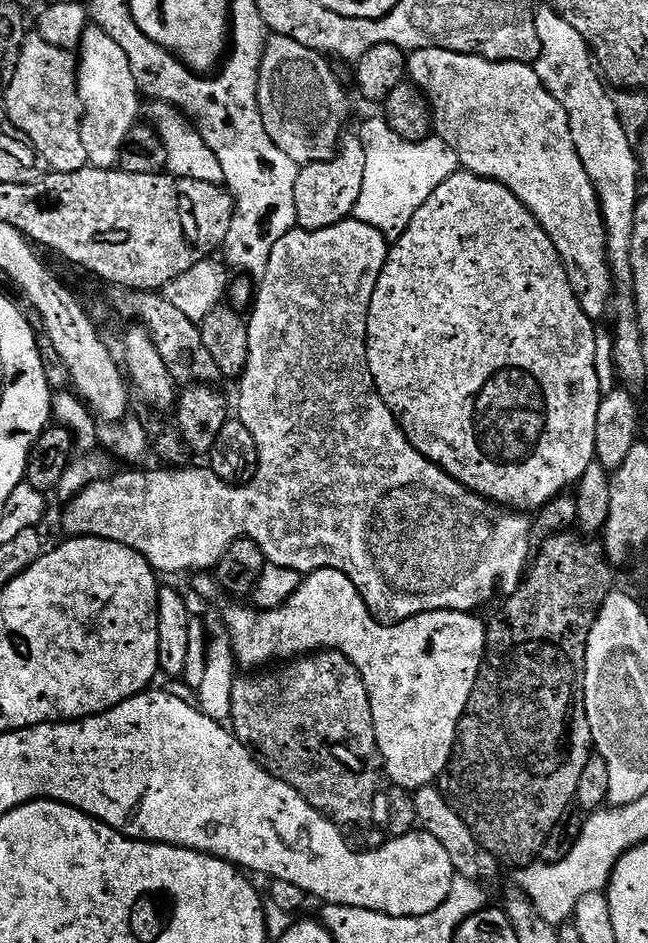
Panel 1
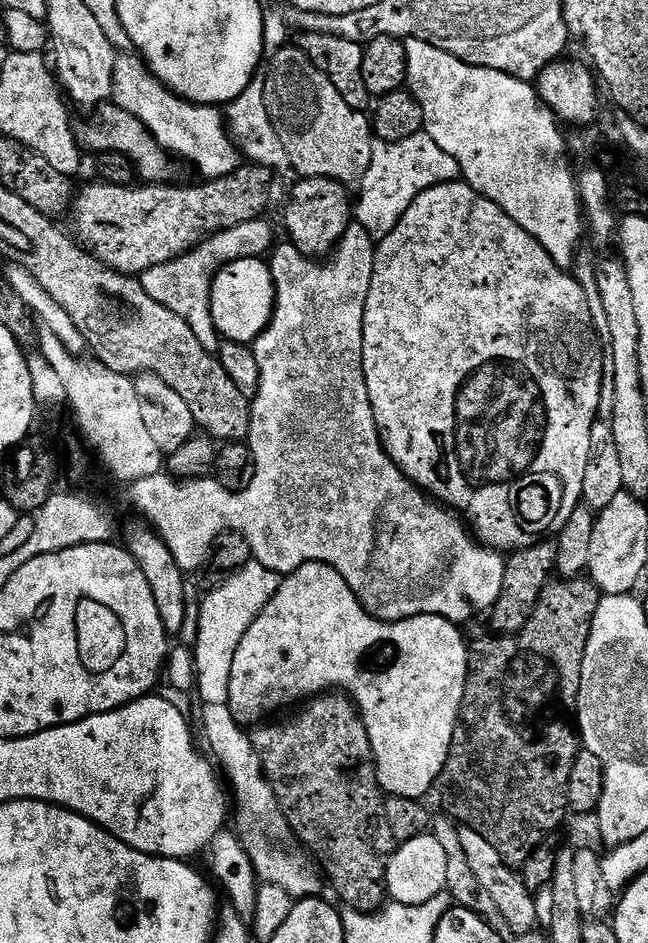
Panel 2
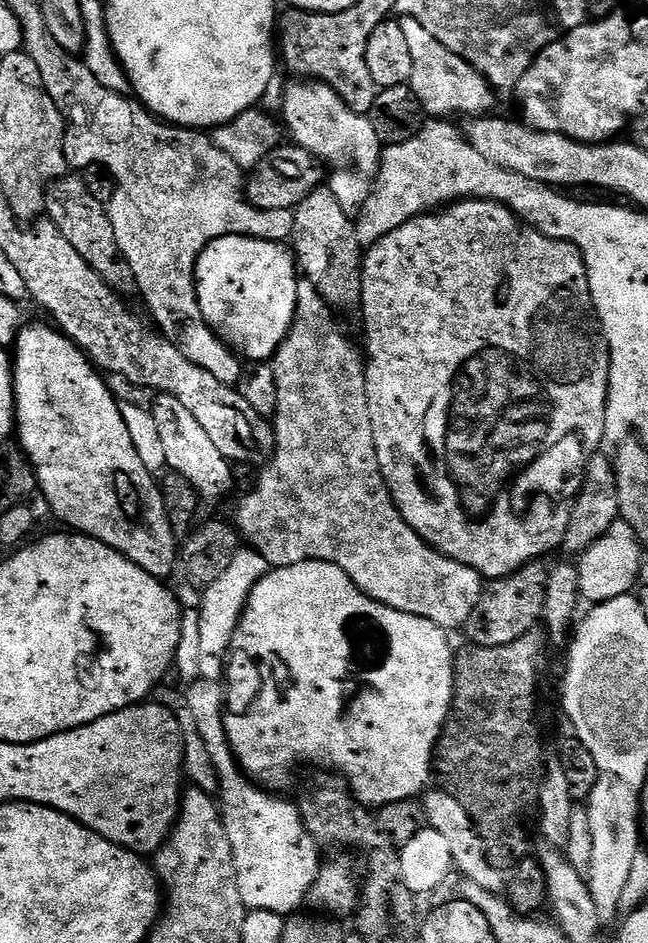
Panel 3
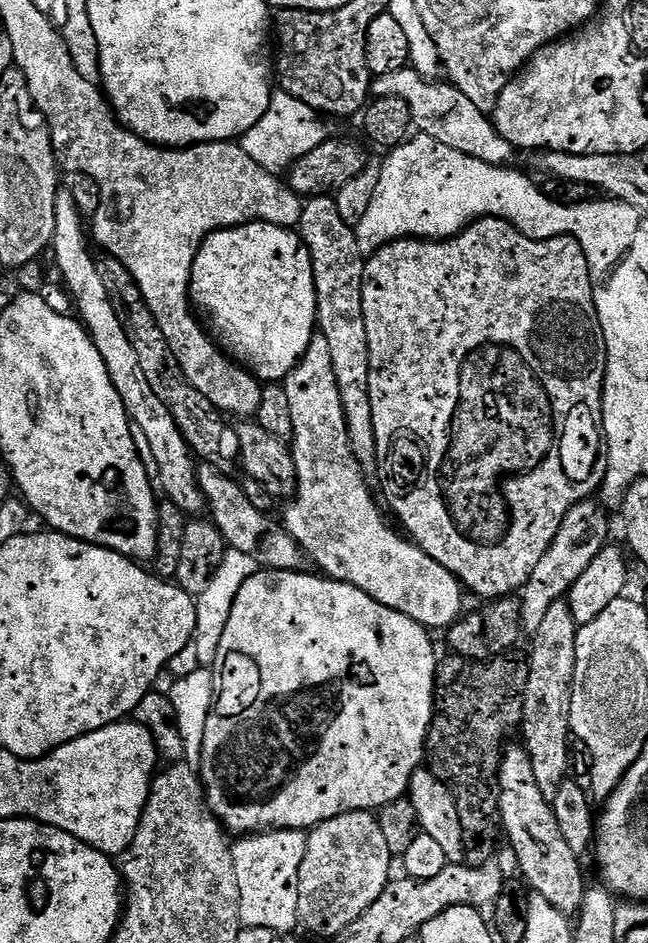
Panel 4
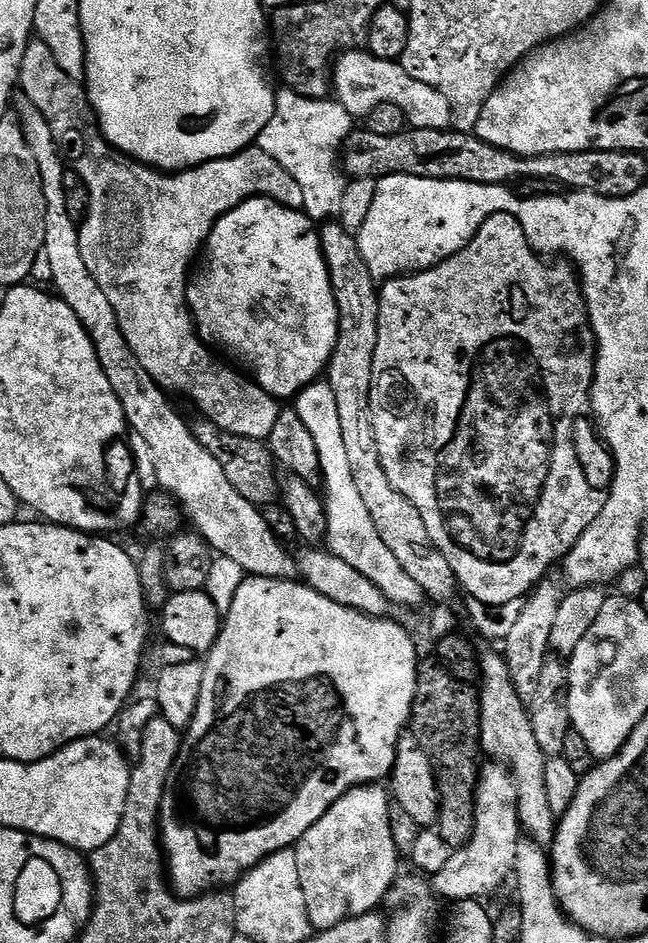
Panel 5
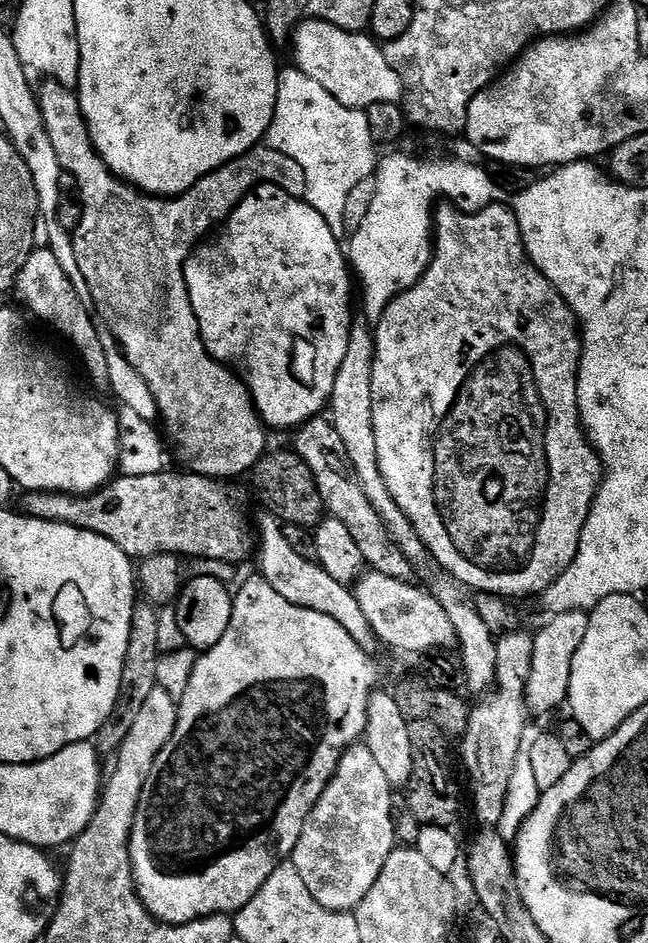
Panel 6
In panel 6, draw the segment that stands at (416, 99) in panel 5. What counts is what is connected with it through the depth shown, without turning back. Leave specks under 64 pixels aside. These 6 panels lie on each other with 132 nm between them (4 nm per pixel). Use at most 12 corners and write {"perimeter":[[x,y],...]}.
{"perimeter":[[306,20],[295,67],[342,106],[400,104],[404,83],[371,35]]}

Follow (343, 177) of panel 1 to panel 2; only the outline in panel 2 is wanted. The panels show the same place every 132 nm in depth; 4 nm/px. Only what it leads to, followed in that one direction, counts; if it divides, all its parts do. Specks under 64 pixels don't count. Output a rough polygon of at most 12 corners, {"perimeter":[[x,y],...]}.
{"perimeter":[[297,181],[284,212],[287,239],[313,258],[335,253],[354,220],[349,189]]}

